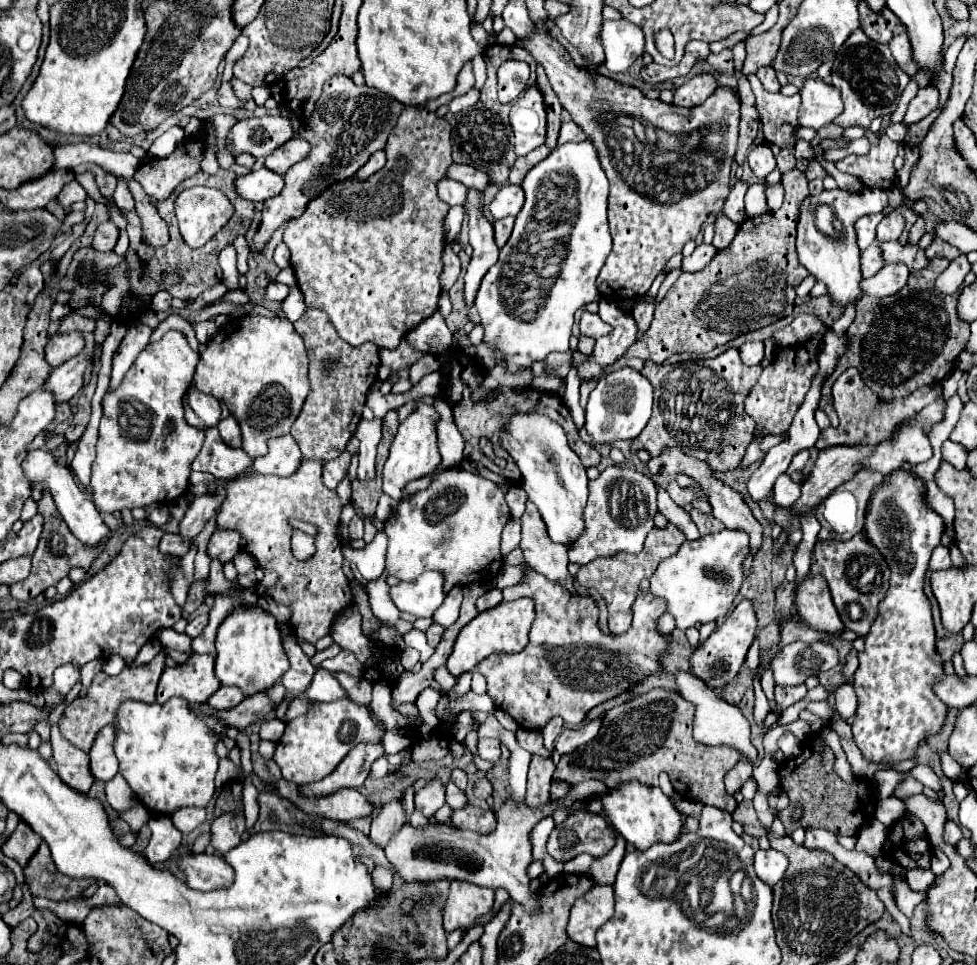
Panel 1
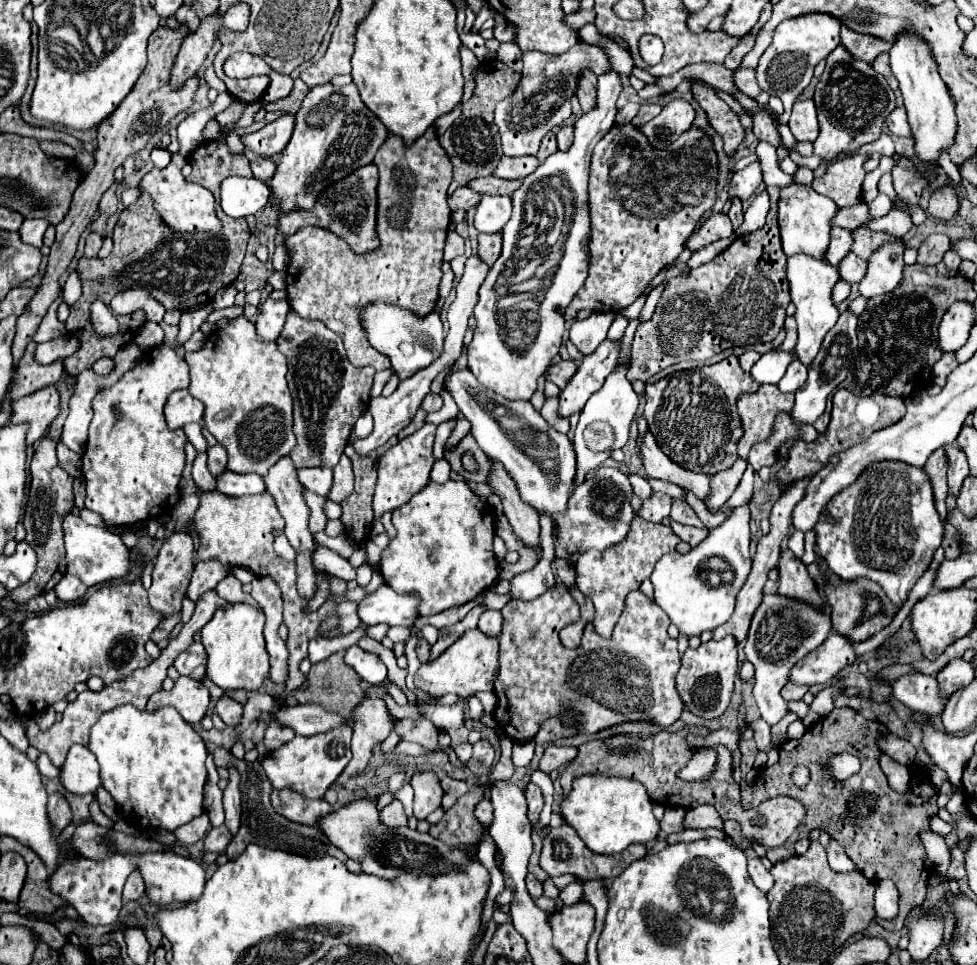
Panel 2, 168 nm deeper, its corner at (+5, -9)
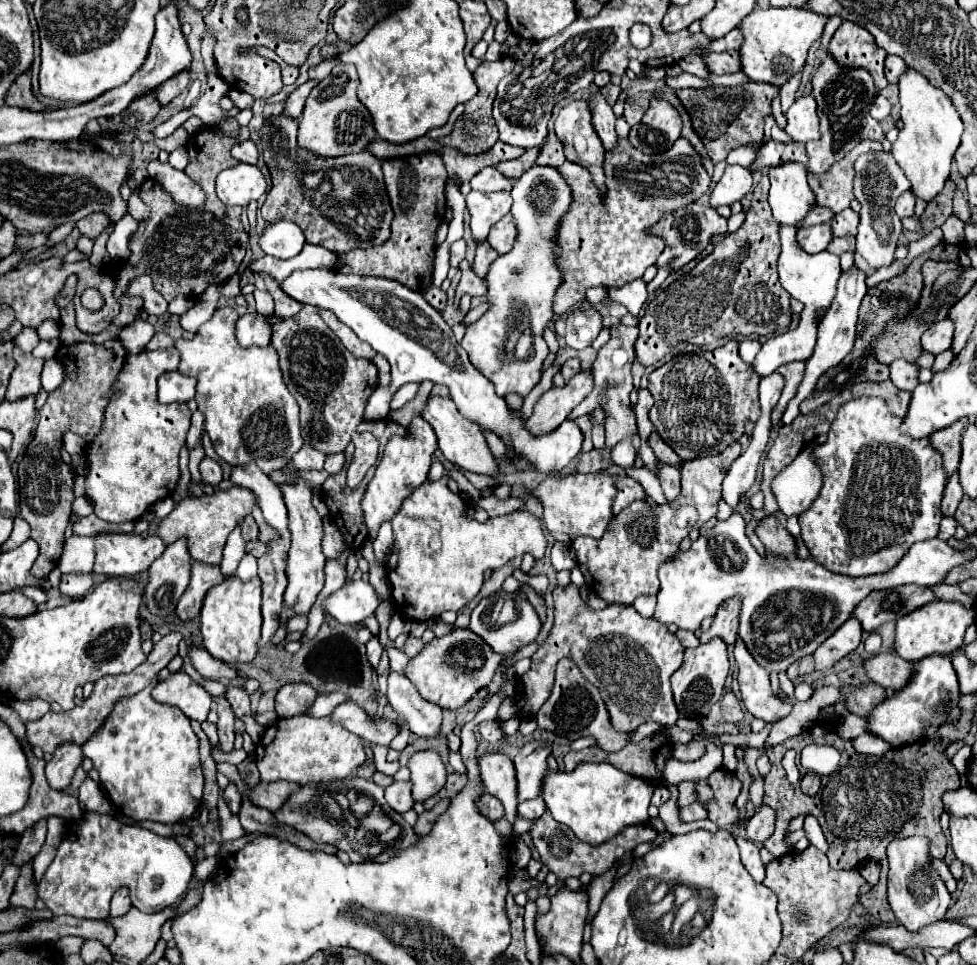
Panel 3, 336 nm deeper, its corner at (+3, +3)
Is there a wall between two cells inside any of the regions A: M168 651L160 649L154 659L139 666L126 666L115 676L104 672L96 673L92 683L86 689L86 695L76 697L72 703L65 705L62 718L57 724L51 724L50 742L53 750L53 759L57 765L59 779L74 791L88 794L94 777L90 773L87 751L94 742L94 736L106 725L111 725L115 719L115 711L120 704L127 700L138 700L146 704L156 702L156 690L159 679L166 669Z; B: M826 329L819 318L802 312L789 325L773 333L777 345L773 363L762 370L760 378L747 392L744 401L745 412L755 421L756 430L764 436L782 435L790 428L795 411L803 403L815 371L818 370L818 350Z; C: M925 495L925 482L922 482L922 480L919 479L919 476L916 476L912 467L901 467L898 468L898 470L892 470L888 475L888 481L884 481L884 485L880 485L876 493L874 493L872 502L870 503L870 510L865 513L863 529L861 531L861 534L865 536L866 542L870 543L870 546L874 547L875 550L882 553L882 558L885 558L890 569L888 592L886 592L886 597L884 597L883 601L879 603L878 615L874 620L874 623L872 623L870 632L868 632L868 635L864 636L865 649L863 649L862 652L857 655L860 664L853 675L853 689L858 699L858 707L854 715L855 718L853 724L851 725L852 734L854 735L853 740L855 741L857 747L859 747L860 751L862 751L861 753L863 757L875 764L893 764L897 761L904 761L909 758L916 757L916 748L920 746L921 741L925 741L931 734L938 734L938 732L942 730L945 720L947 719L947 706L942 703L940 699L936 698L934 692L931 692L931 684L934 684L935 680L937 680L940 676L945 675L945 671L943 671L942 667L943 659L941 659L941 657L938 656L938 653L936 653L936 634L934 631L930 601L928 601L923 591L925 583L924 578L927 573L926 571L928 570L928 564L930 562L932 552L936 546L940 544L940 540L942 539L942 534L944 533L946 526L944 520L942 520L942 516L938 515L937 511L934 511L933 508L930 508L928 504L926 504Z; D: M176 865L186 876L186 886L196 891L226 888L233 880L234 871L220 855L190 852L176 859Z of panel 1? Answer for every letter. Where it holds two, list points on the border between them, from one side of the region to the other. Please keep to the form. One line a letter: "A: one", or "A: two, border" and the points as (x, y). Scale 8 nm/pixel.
A: two, border (57, 723), (59, 732), (75, 746), (86, 752)
B: one
C: one
D: one

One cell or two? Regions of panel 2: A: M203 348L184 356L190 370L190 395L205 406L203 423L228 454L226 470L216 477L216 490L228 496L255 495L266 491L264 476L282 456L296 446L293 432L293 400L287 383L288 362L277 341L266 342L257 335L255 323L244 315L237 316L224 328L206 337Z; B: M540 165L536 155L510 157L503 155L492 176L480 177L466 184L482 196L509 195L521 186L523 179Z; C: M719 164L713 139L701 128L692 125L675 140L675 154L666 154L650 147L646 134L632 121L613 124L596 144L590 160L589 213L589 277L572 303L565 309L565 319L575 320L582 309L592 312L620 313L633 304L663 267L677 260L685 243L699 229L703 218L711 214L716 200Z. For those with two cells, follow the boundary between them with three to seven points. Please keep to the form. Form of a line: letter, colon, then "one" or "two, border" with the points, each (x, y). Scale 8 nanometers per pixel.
A: two, border (226, 469), (228, 468), (237, 473), (254, 472), (263, 477)
B: two, border (493, 175), (502, 179), (519, 179), (521, 181)
C: one

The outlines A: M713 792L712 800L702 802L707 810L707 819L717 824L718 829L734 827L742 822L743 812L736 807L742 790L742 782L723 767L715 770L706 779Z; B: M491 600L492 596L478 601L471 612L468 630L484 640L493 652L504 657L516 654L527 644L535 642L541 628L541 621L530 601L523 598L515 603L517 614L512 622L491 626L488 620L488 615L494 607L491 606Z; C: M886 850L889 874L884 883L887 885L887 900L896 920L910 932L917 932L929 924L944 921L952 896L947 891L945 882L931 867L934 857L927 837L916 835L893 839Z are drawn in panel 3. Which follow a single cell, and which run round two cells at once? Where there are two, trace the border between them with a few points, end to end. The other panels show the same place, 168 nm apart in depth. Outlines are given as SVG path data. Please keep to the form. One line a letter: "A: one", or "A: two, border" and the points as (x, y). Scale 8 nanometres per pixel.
A: one
B: one
C: one

